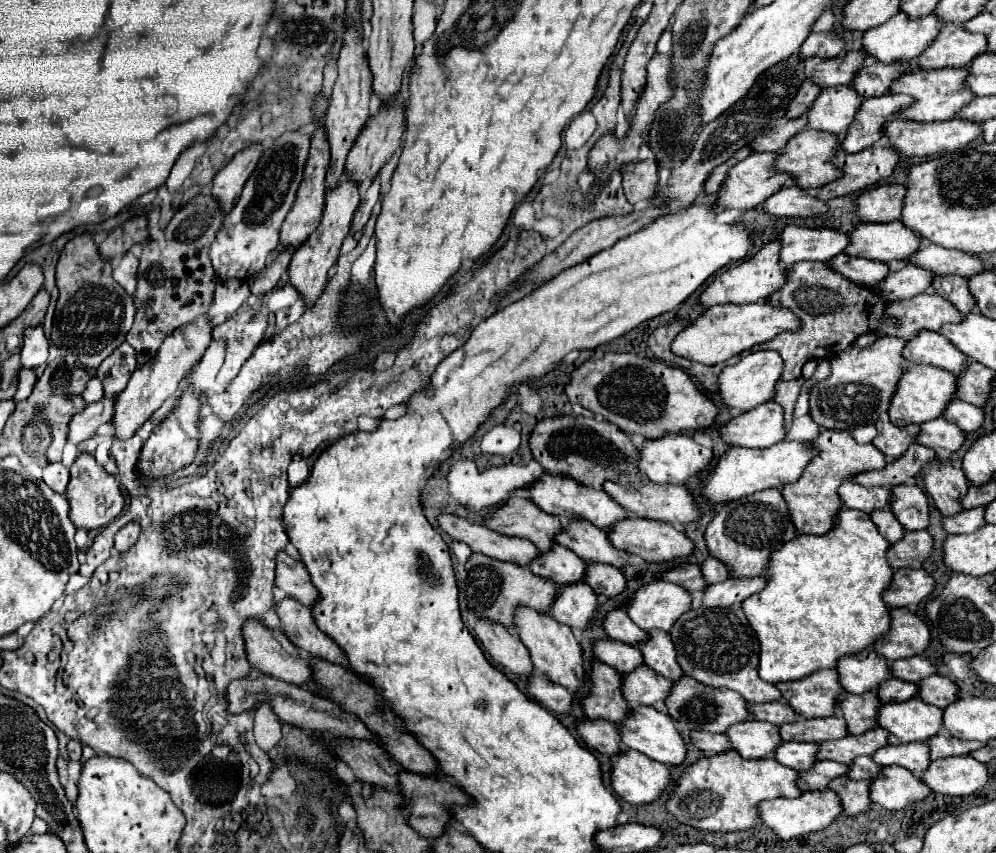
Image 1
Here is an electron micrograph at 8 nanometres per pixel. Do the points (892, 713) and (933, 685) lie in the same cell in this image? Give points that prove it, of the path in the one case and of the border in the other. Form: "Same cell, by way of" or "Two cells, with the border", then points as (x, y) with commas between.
Two cells, with the border (917, 695), (918, 698), (926, 702), (926, 704), (931, 704), (932, 706), (936, 706), (936, 708), (943, 709)

